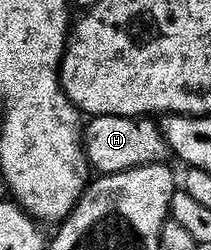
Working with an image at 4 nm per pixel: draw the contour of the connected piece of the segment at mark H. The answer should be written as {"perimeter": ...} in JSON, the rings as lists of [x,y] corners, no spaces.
{"perimeter":[[[93,116],[83,125],[82,139],[84,157],[100,174],[130,170],[134,166],[163,164],[170,156],[159,123],[146,116]]]}

